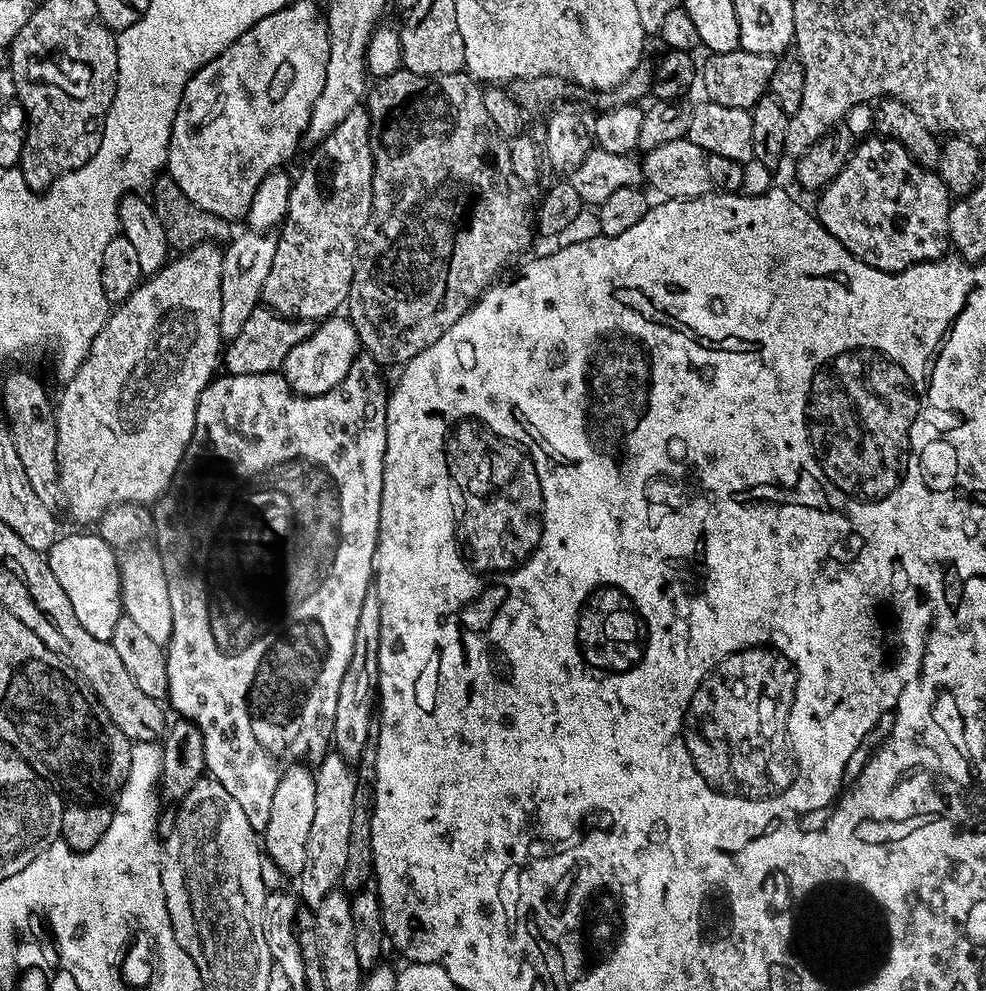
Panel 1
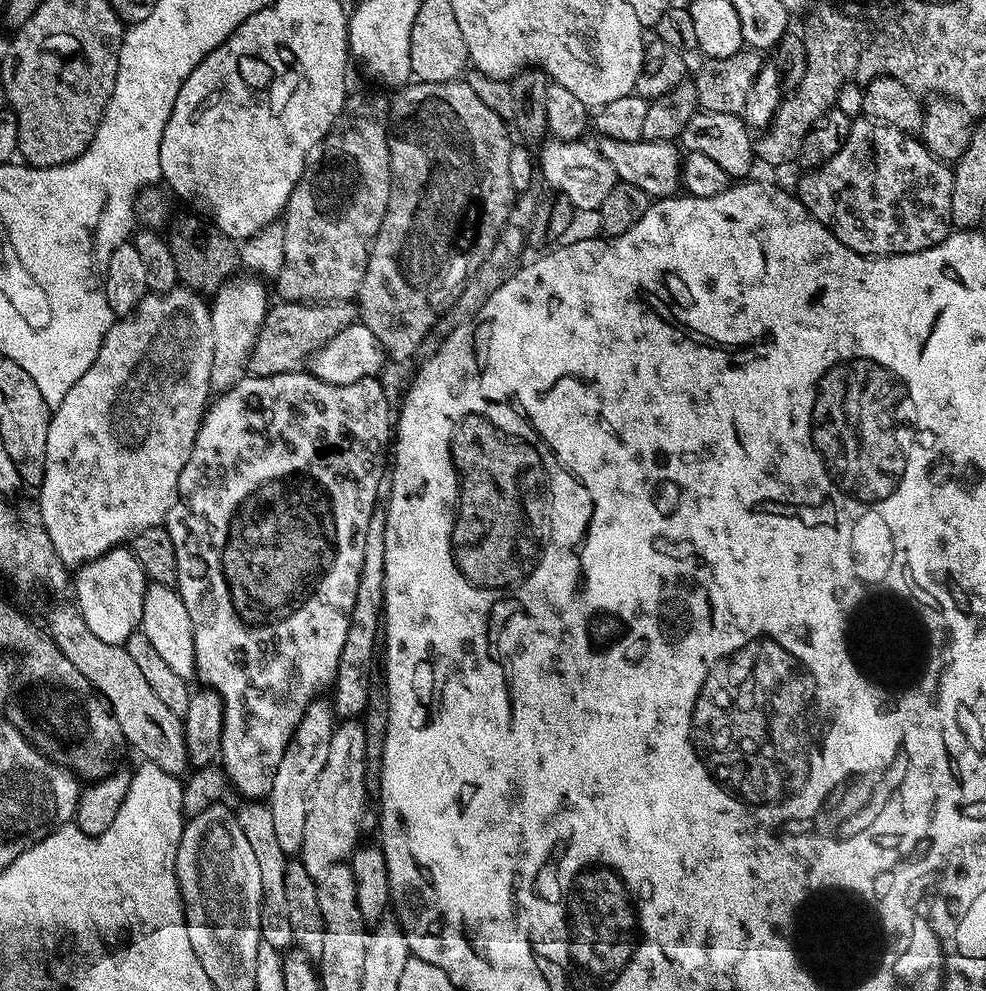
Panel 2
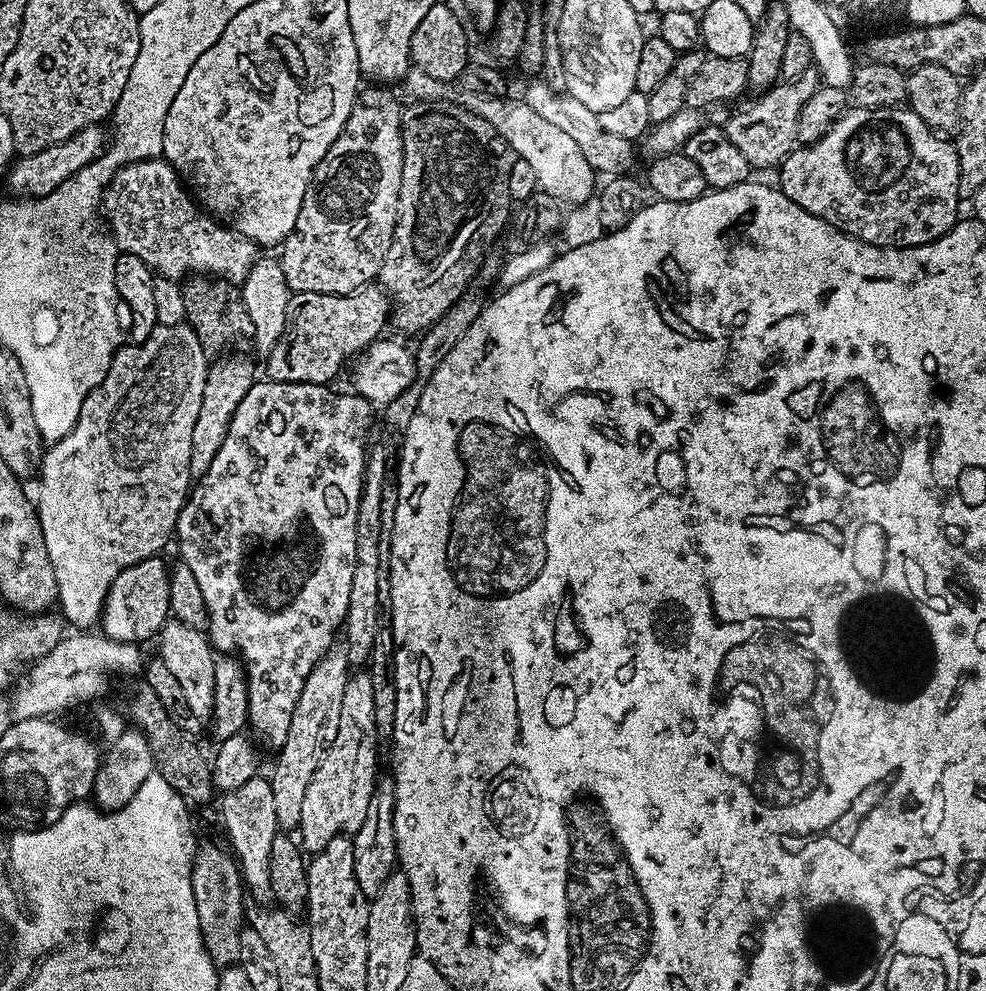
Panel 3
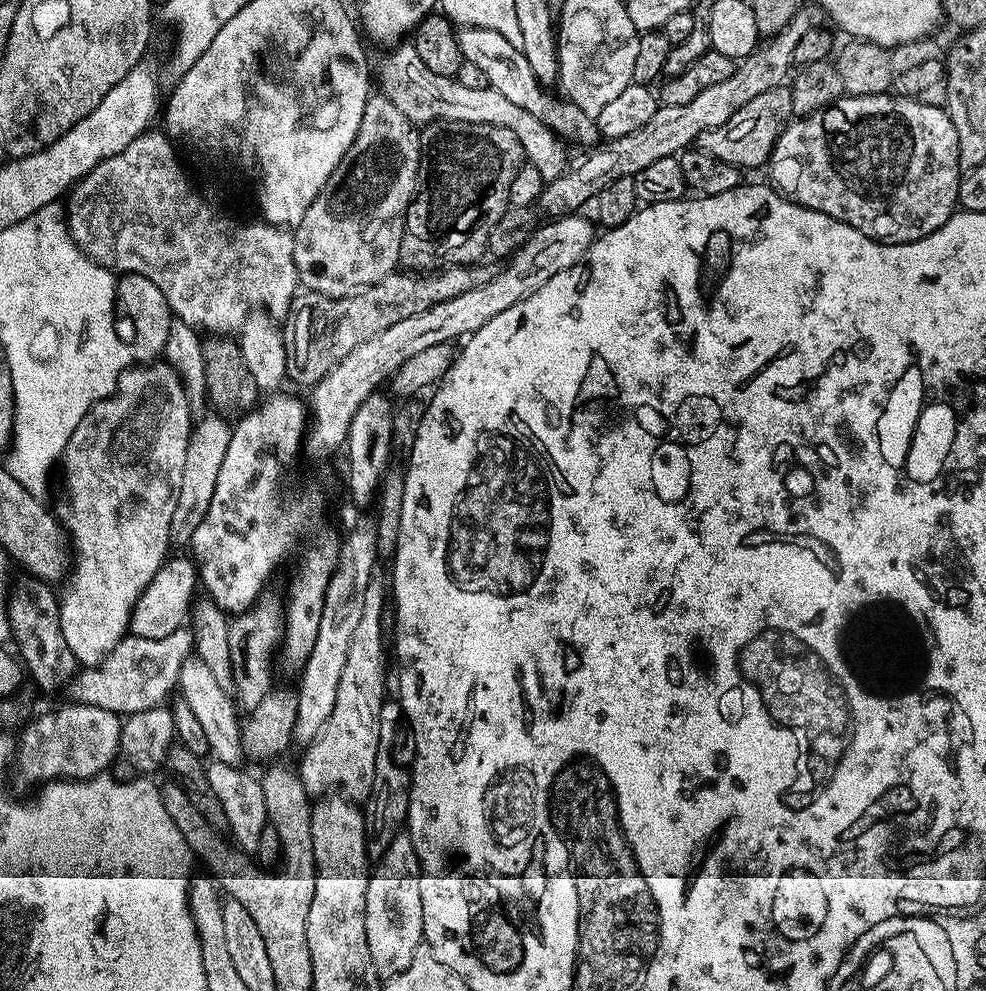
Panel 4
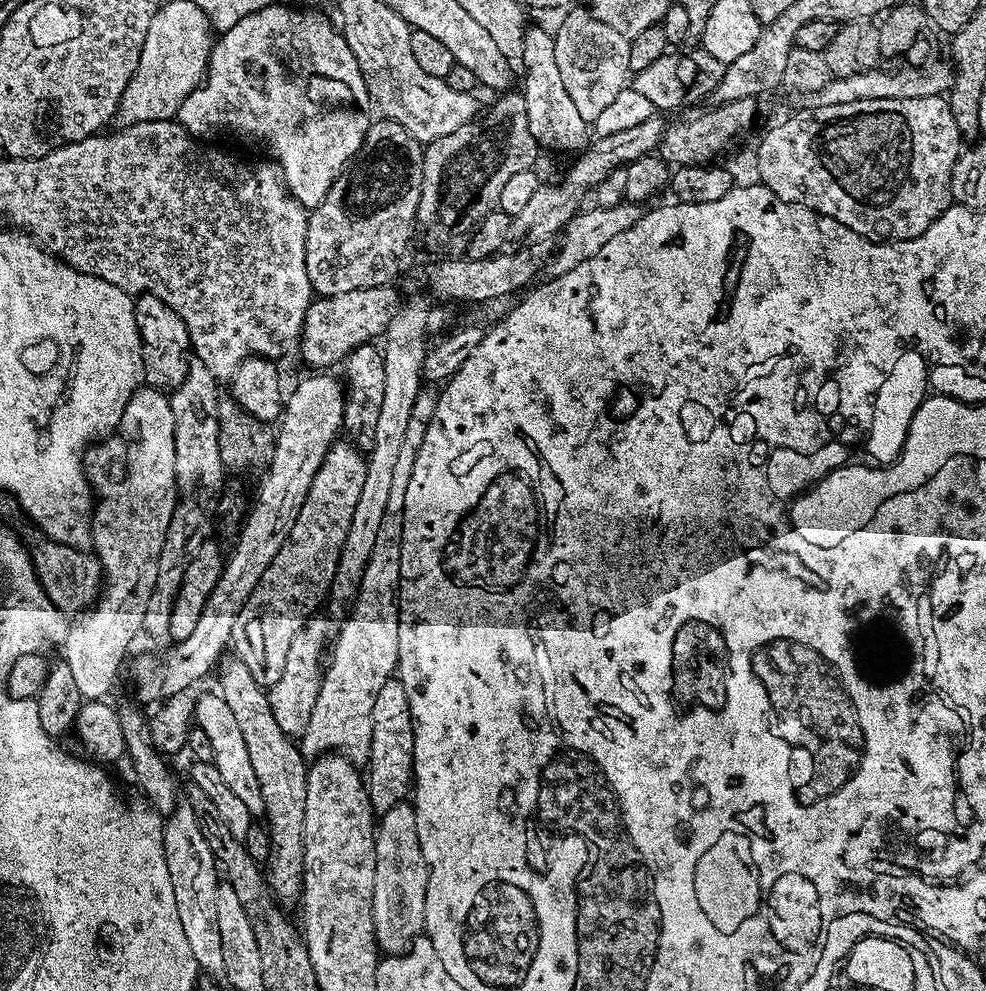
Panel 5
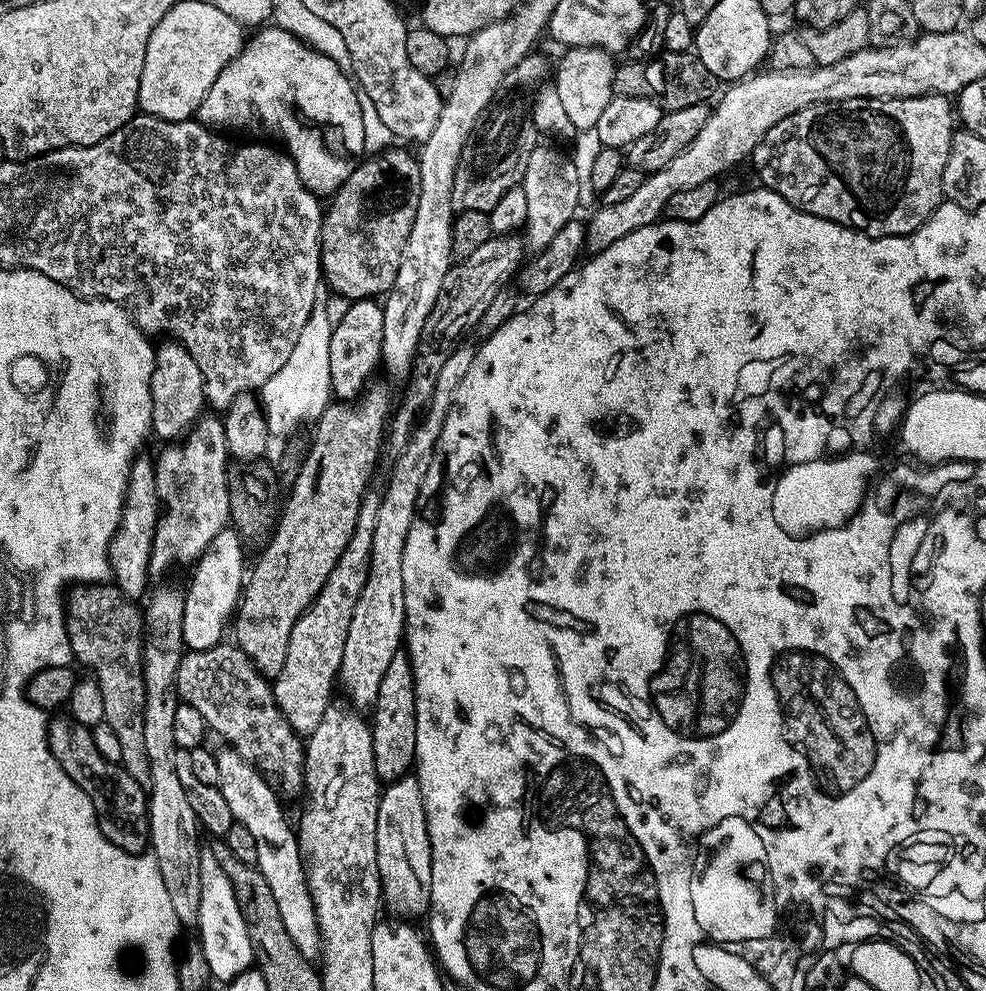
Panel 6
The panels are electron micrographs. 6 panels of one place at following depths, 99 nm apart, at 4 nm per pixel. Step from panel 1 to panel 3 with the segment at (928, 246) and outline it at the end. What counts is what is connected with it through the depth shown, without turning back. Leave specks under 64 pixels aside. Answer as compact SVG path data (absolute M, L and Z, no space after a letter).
M908 106L849 107L821 140L797 146L780 169L780 191L802 210L814 214L847 236L883 248L913 248L942 238L957 223L960 212L960 171L955 143L937 134Z

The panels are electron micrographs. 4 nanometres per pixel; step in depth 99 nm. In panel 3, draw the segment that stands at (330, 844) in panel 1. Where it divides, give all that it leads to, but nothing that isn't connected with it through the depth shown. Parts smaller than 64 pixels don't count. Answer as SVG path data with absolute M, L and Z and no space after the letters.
M356 670L349 675L346 694L342 694L338 734L334 734L334 742L325 750L322 762L318 762L318 770L314 770L310 786L306 786L298 829L298 840L305 853L320 852L330 838L354 833L358 826L362 826L366 810L370 810L370 798L374 794L378 775L376 750L378 743L370 674L367 670Z

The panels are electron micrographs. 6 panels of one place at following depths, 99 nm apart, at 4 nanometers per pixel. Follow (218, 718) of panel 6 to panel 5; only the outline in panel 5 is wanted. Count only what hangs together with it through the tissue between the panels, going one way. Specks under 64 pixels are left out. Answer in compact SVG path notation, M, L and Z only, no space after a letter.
M224 654L218 661L220 688L218 694L230 706L240 733L250 754L258 786L262 790L263 817L268 837L272 839L272 854L266 861L266 877L273 895L281 905L289 906L301 899L304 891L304 823L306 822L306 778L308 764L293 737L279 729L268 702L268 693L254 682L250 670L235 654Z

